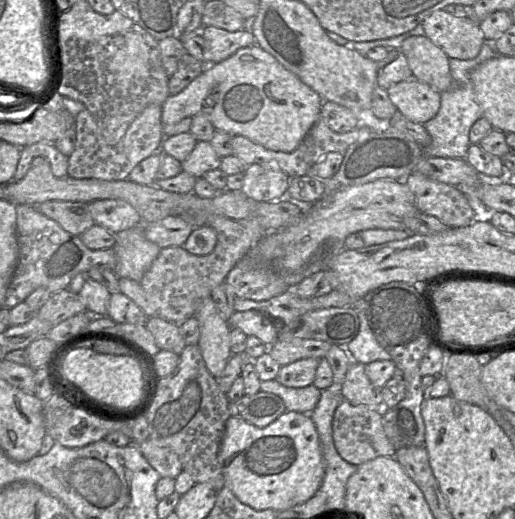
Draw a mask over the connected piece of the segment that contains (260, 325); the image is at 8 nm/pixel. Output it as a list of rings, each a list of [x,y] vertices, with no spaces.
[[[256,310],[234,312],[228,324],[230,328],[242,330],[247,337],[258,338],[267,346],[267,350],[278,339],[279,324],[272,321],[273,327],[268,317]]]

